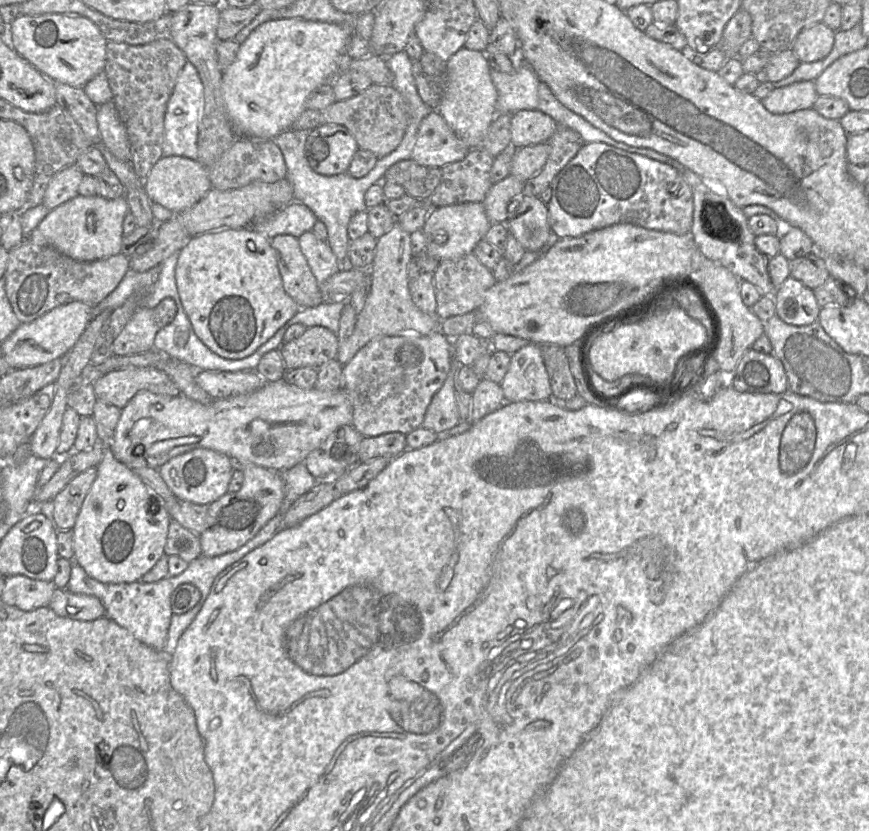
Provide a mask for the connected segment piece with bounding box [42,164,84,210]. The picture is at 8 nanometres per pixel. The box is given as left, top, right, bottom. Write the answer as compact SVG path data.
M75 164L61 169L49 182L43 205L52 210L77 196L83 176L84 173Z

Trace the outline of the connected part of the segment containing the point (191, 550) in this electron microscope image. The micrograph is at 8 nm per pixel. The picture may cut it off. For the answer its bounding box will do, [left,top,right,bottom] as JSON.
[164,520,202,563]

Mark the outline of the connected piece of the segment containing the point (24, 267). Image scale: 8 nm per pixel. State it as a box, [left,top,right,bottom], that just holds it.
[5,239,130,323]

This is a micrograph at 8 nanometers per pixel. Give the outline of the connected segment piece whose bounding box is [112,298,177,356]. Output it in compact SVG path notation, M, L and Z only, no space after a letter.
M172 298L163 299L155 308L138 307L112 343L113 355L126 356L154 350L157 331L169 324L176 312Z

